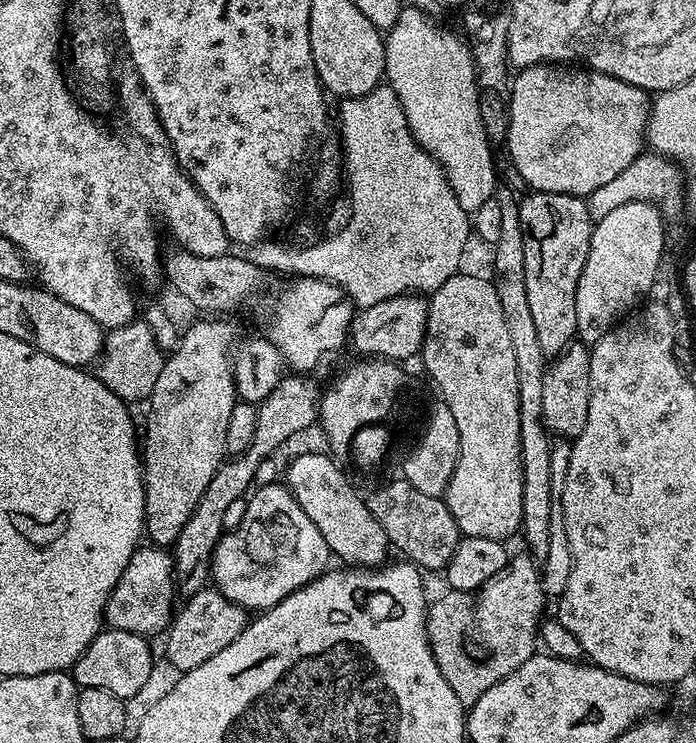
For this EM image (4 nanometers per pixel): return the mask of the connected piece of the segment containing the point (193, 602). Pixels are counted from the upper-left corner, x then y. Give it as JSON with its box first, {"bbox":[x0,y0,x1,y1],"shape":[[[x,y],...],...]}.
{"bbox":[164,586,250,674],"shape":[[[212,586],[198,590],[183,603],[166,629],[168,641],[164,644],[169,662],[180,674],[194,670],[194,666],[202,666],[202,662],[206,662],[206,658],[214,658],[218,650],[226,650],[226,646],[230,646],[230,642],[234,642],[234,638],[238,638],[238,634],[242,634],[250,623],[246,609],[227,600]]]}

